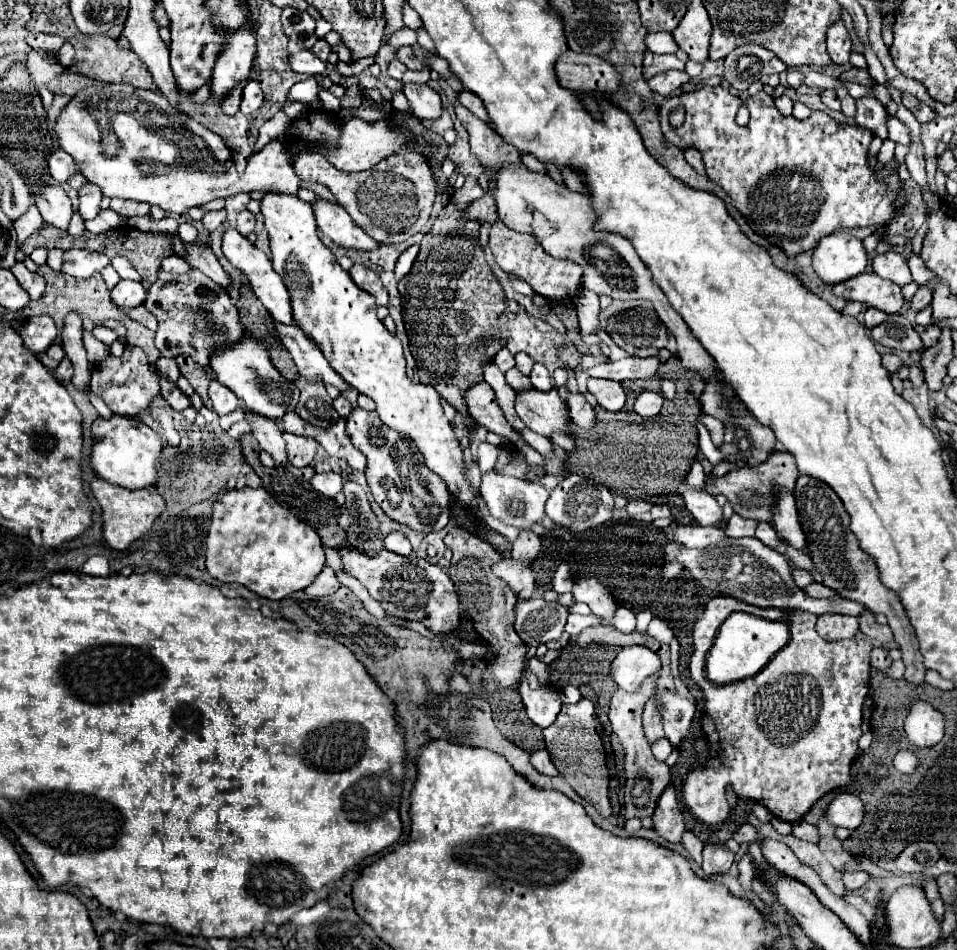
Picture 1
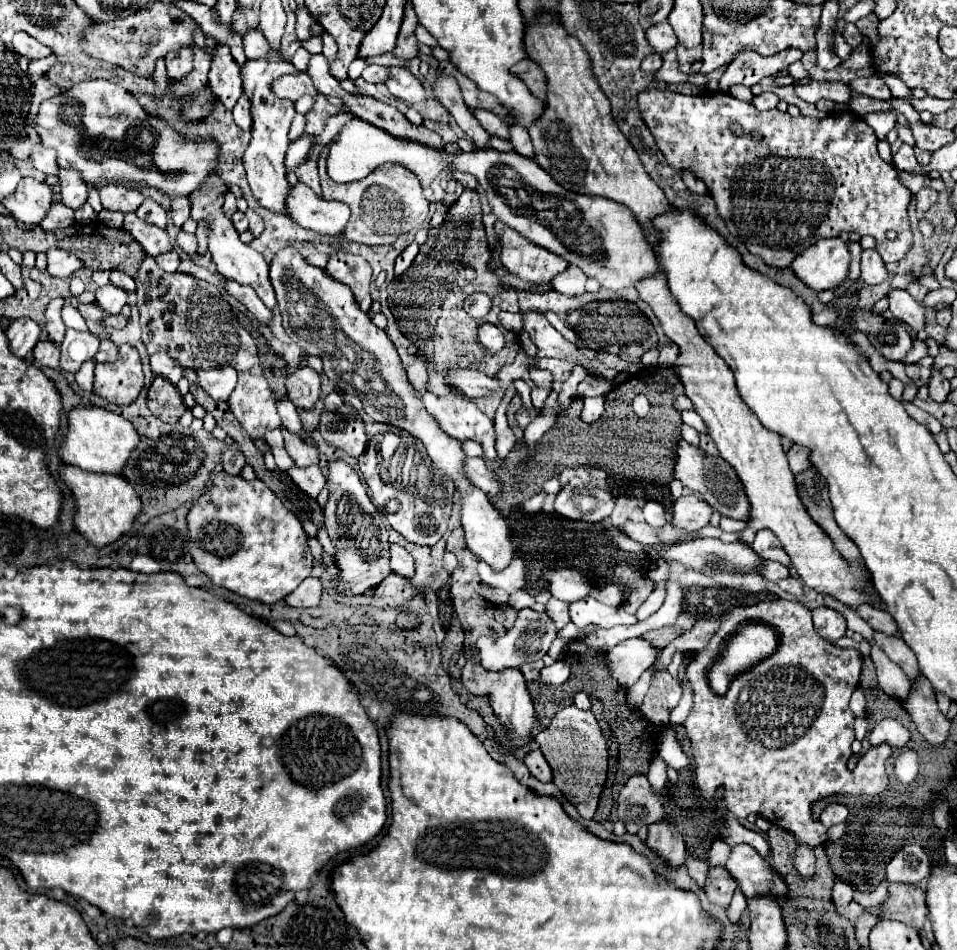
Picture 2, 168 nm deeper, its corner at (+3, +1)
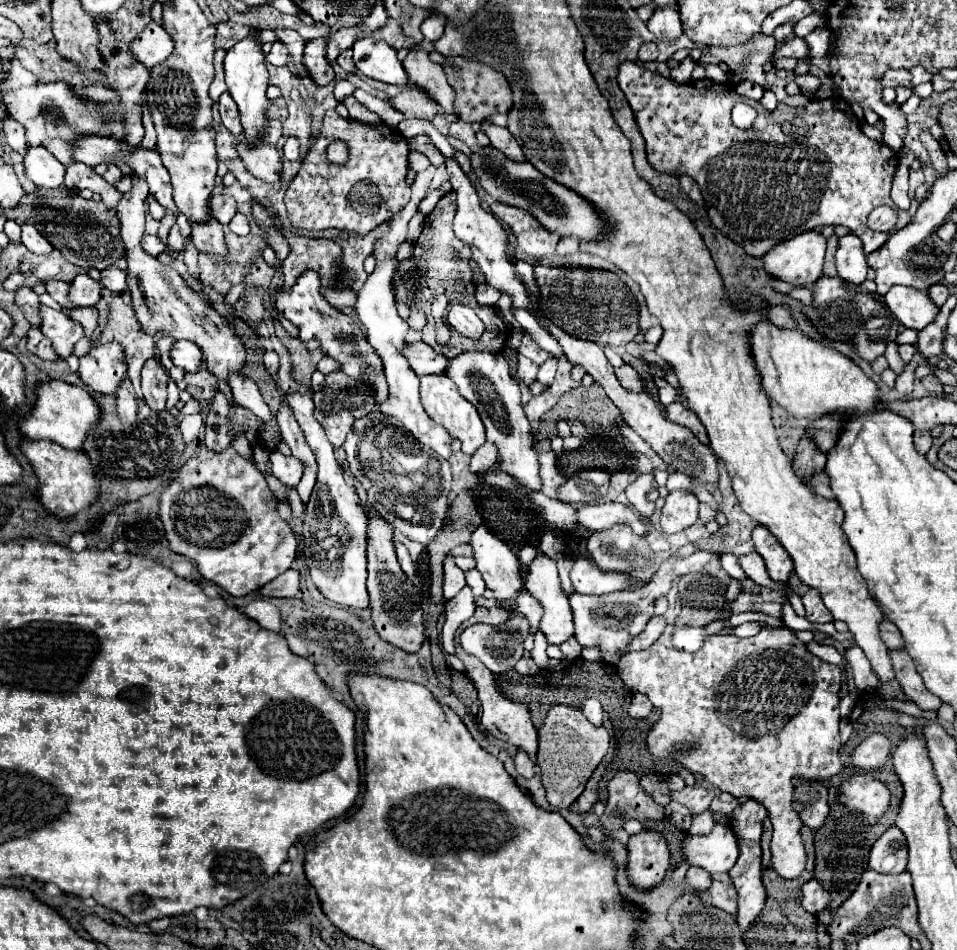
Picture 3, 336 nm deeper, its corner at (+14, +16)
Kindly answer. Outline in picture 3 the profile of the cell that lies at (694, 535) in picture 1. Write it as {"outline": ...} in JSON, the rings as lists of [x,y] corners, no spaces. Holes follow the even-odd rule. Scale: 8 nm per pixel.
{"outline":[[[620,502],[582,506],[582,508],[578,508],[578,522],[590,530],[602,530],[602,528],[610,528],[610,526],[616,526],[622,522],[622,526],[634,528],[634,532],[638,532],[638,534],[644,532],[644,524],[640,522],[638,512]]]}

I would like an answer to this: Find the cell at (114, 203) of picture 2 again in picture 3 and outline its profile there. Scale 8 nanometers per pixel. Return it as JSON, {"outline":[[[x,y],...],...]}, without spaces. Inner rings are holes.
{"outline":[[[100,164],[100,166],[94,166],[94,172],[98,176],[102,176],[110,184],[118,184],[120,178],[122,178],[122,172],[120,172],[120,168],[116,164]]]}

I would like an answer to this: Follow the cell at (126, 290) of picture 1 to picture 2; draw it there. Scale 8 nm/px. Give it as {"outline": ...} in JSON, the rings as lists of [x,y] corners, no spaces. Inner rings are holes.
{"outline":[[[105,285],[95,291],[95,303],[109,315],[121,313],[123,305],[127,305],[127,293],[115,285]]]}

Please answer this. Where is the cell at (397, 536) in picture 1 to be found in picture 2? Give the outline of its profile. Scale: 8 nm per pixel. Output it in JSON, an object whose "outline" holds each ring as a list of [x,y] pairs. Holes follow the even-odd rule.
{"outline":[[[391,545],[391,569],[405,579],[411,579],[415,575],[415,561],[401,545]]]}

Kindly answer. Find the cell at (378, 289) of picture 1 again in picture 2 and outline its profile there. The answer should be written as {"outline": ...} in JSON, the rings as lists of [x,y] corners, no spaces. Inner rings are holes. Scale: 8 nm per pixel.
{"outline":[[[333,253],[329,255],[325,273],[337,279],[339,283],[345,283],[353,291],[355,301],[363,311],[371,309],[371,295],[369,295],[371,267],[363,257],[349,253]]]}

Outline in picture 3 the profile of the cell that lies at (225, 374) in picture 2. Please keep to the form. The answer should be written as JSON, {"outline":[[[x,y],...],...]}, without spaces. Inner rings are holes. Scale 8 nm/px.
{"outline":[[[178,340],[172,346],[172,362],[178,368],[184,368],[186,374],[194,374],[202,368],[202,352],[190,340]]]}

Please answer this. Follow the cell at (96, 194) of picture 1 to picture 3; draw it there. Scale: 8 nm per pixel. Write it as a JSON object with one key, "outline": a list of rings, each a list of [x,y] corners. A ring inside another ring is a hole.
{"outline":[[[28,146],[24,166],[26,176],[40,188],[58,188],[66,178],[66,166],[62,166],[44,146]]]}

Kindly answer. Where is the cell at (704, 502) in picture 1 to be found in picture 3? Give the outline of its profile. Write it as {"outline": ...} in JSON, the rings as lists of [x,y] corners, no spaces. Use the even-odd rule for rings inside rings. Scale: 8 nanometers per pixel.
{"outline":[[[672,490],[660,516],[660,528],[666,534],[680,532],[698,520],[698,498],[690,490]]]}

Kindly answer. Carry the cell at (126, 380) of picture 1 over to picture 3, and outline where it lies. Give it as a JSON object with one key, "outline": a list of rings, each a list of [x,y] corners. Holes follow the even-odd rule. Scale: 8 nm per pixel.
{"outline":[[[120,342],[96,344],[80,358],[80,378],[86,386],[100,394],[114,394],[126,378],[126,356]]]}

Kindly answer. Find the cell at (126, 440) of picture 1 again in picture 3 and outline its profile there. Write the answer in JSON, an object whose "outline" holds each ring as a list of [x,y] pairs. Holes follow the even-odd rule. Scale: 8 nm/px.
{"outline":[[[62,380],[42,382],[36,388],[36,394],[38,400],[34,410],[20,422],[22,434],[26,434],[26,438],[30,440],[50,440],[68,450],[82,450],[88,432],[92,432],[96,424],[100,424],[98,402],[92,400],[92,396],[82,386],[74,386]]]}

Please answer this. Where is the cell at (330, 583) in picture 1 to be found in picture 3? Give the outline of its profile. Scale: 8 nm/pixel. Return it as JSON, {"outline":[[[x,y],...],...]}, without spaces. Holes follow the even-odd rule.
{"outline":[[[288,570],[280,578],[268,582],[264,588],[260,588],[262,596],[276,596],[276,598],[294,598],[300,590],[300,572]]]}

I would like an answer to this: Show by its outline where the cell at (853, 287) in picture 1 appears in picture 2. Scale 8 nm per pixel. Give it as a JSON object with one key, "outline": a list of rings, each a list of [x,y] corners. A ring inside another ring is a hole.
{"outline":[[[897,289],[889,293],[889,311],[897,321],[907,323],[913,331],[925,329],[925,307],[917,303],[907,291]]]}

